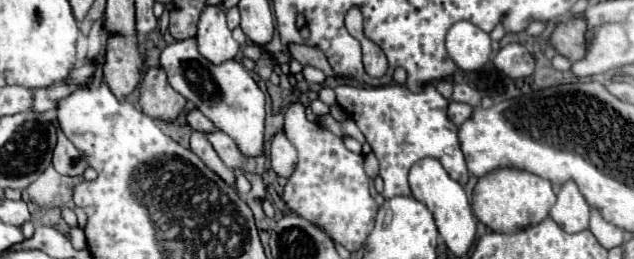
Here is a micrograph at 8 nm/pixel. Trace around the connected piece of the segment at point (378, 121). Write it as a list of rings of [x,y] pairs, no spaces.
[[[339,85],[335,89],[337,103],[363,131],[367,143],[371,145],[375,157],[379,159],[379,175],[383,177],[385,189],[383,197],[391,199],[397,195],[411,195],[407,175],[413,163],[433,157],[441,161],[445,171],[461,185],[467,185],[469,171],[463,163],[463,151],[459,143],[459,127],[447,117],[449,99],[439,95],[433,85],[427,85],[421,93],[411,93],[405,85],[385,85],[385,87],[355,87]]]

